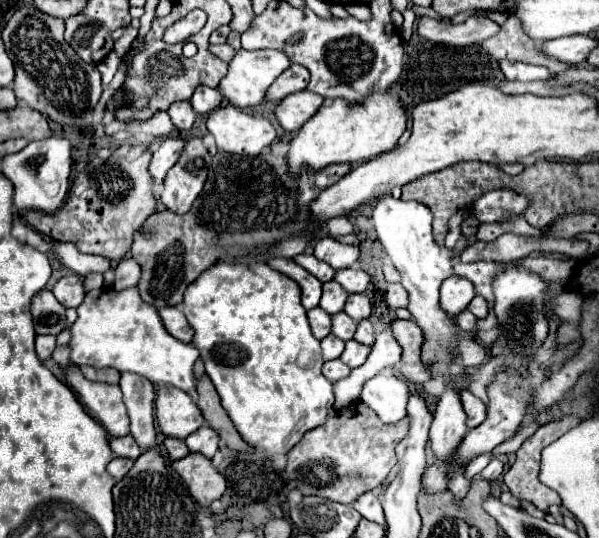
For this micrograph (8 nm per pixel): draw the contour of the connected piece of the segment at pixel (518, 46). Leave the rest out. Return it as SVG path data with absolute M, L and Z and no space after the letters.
M508 17L508 21L500 27L500 31L490 37L486 43L482 43L486 51L496 59L508 59L508 61L524 61L534 65L544 65L552 73L562 73L564 69L572 69L572 65L556 61L546 57L538 45L522 33L522 25L518 25L516 17Z

